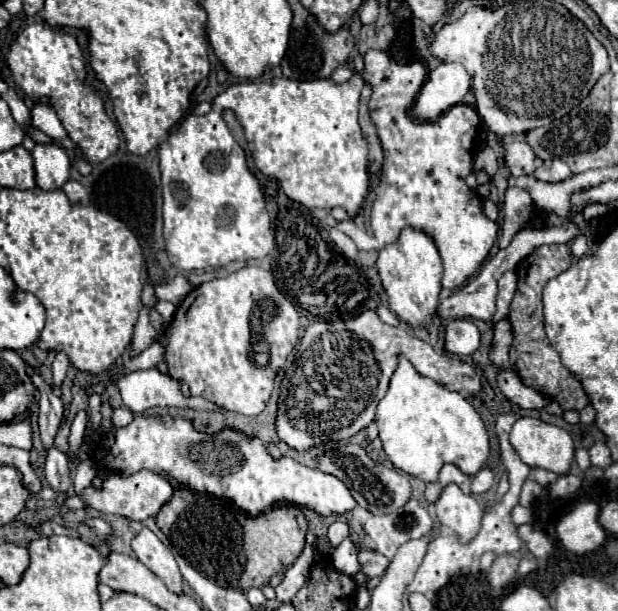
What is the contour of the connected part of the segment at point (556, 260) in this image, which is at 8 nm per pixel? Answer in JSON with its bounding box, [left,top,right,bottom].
[508,245,590,409]

